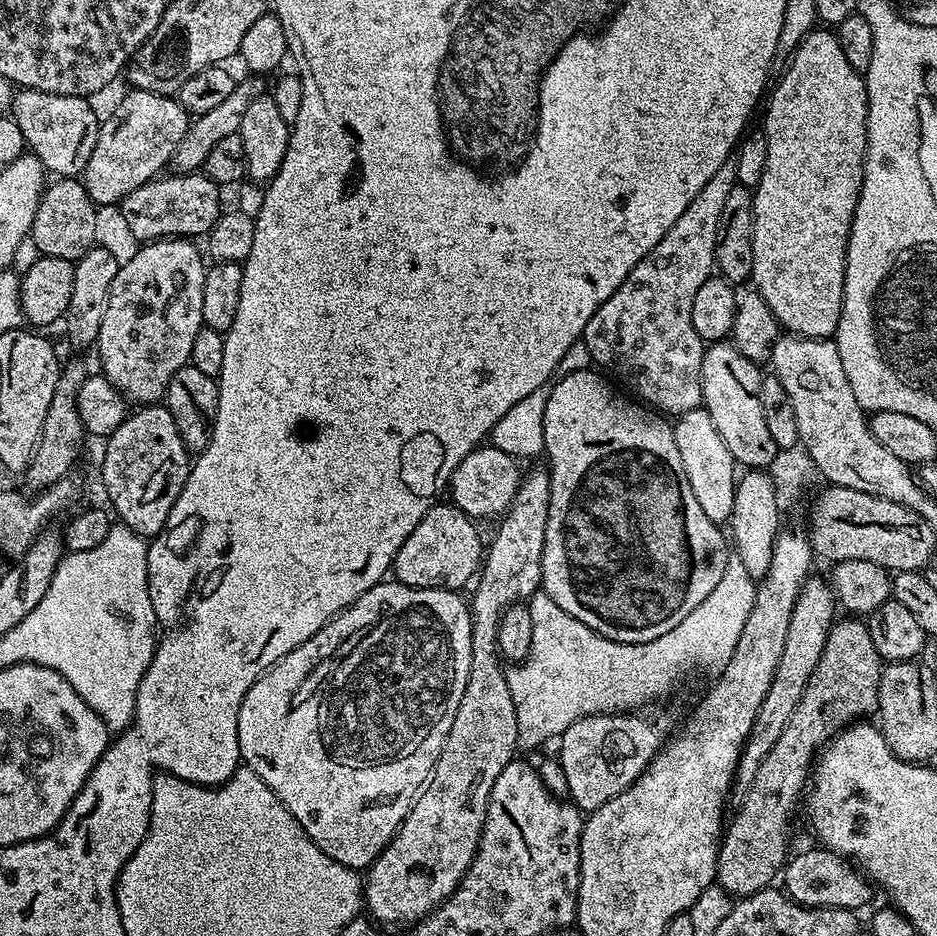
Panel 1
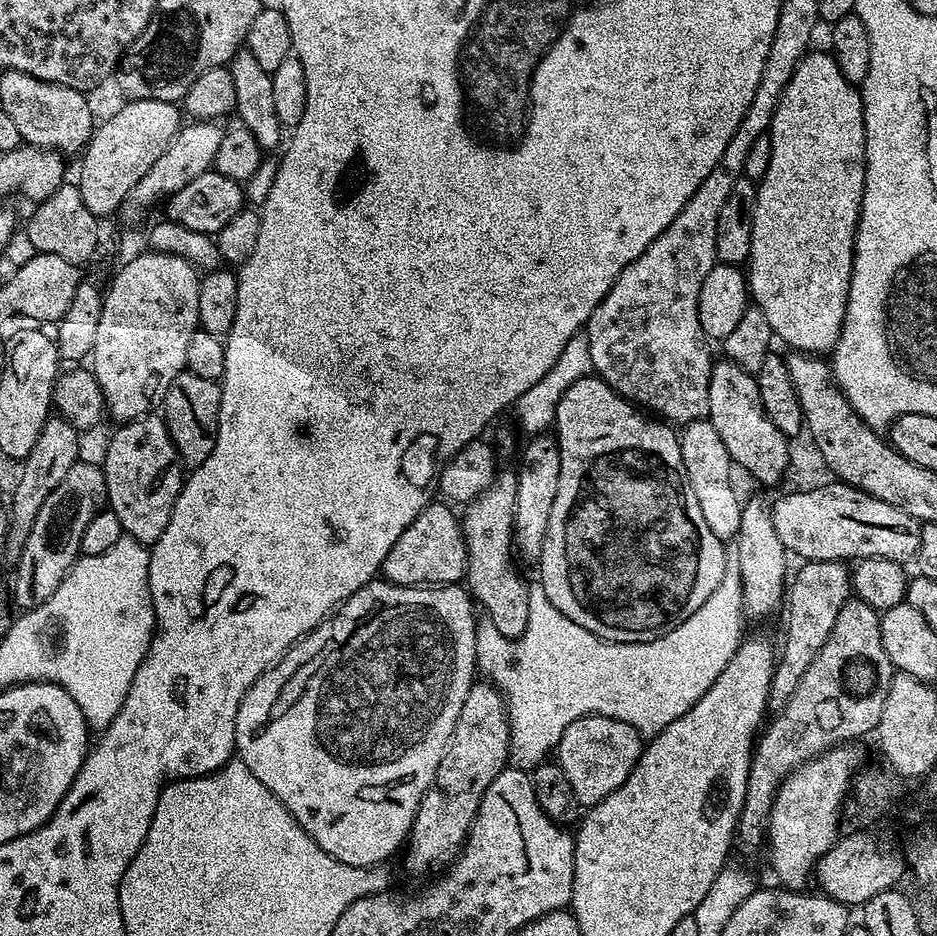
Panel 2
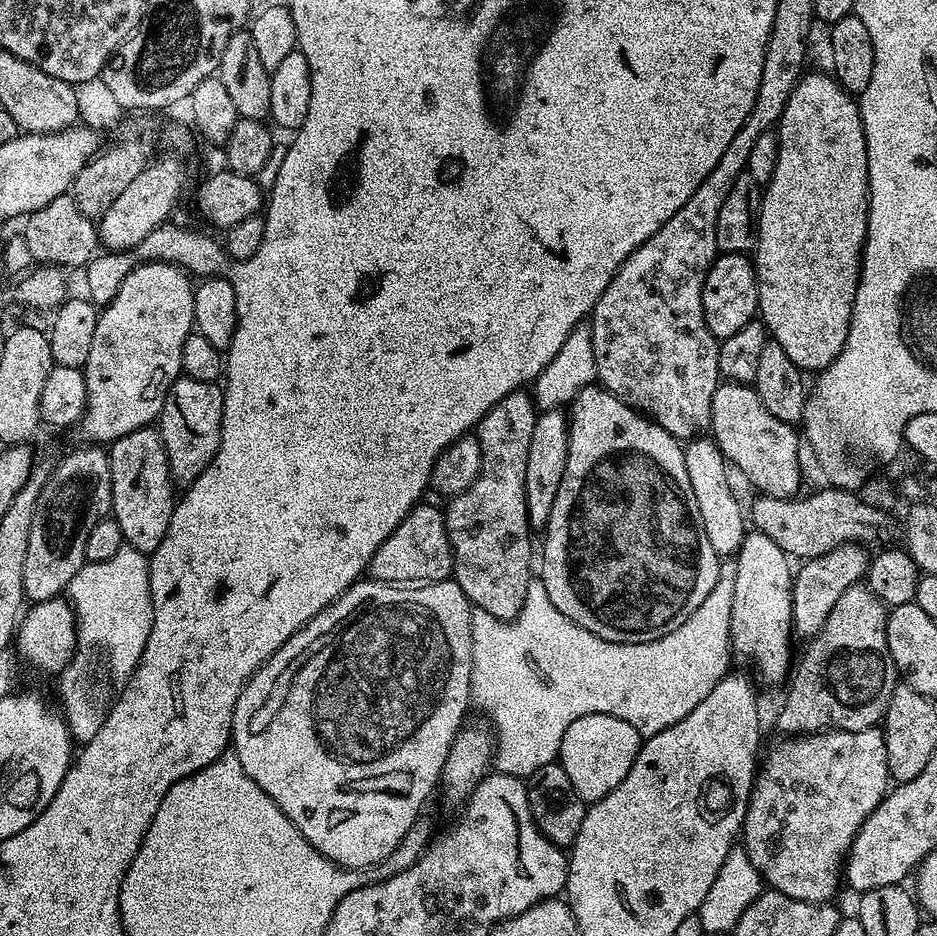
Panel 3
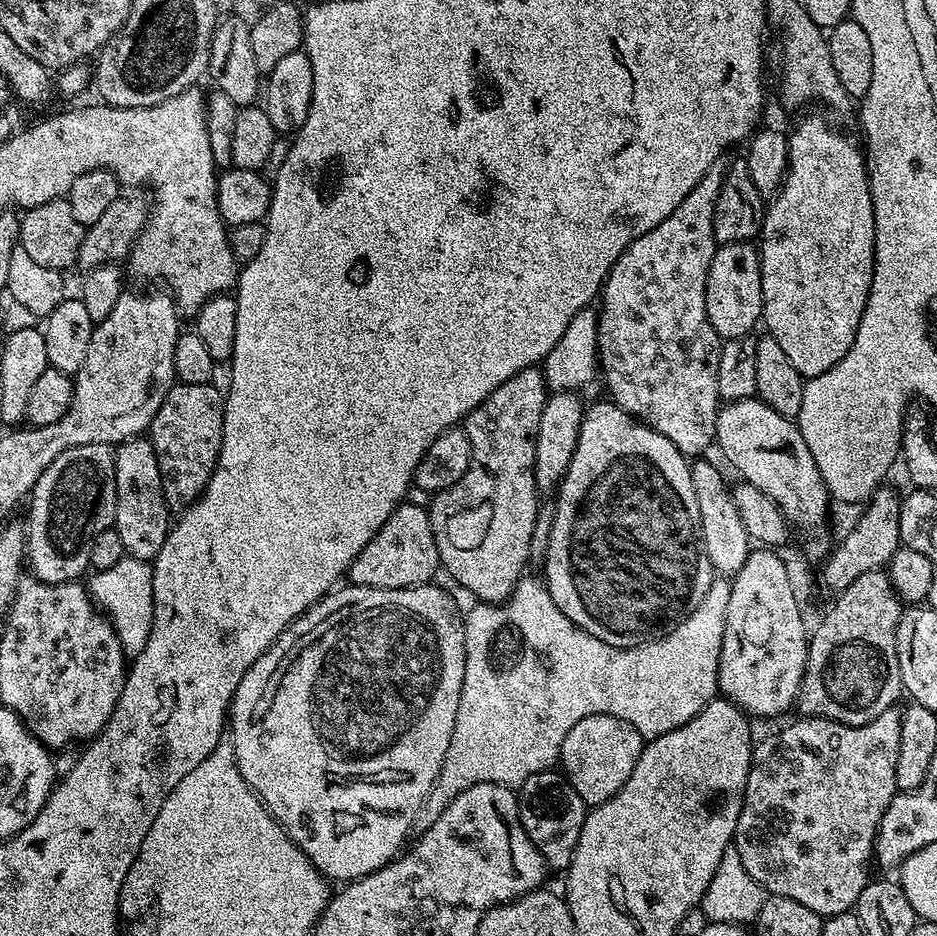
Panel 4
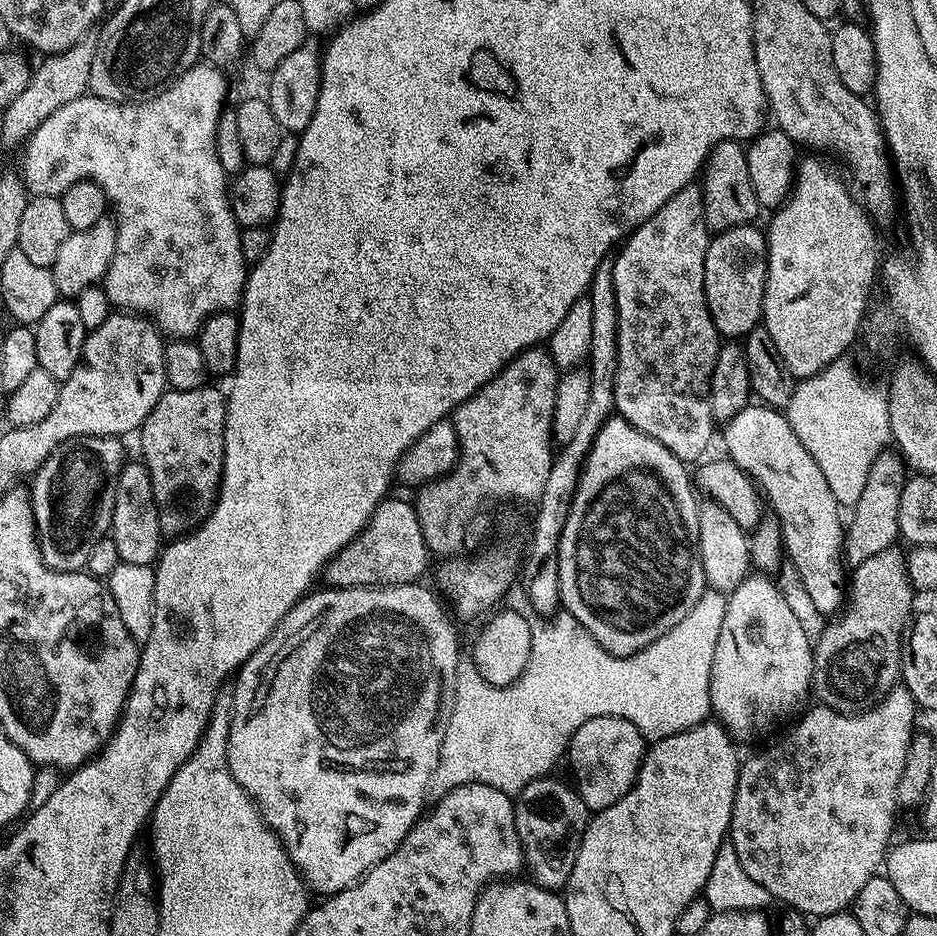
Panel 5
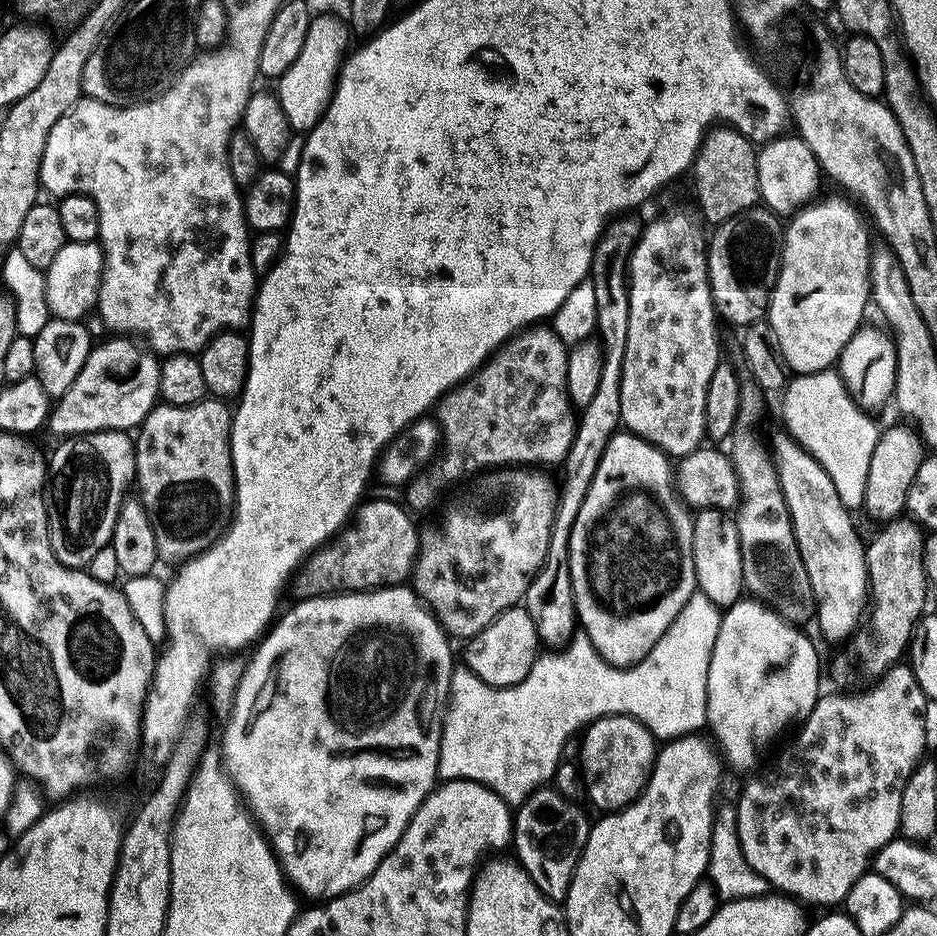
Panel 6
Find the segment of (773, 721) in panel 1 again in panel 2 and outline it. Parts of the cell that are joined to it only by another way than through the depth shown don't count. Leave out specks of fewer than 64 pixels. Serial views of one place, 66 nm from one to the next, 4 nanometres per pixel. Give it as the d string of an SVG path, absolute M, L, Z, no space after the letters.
M809 560L799 566L801 568L797 572L795 569L787 581L782 601L785 644L779 651L769 692L769 703L776 708L782 708L794 694L794 690L798 690L802 674L806 674L810 662L818 658L818 650L826 646L826 638L830 638L830 630L834 630L838 610L842 610L852 592L850 568L847 563L838 560Z

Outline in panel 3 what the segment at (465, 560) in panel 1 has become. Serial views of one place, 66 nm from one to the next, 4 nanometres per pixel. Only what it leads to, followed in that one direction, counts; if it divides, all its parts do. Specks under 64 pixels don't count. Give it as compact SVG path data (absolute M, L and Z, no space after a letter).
M421 502L409 512L408 517L378 546L368 564L367 575L382 584L419 586L452 576L452 543L448 540L444 512L434 505Z

